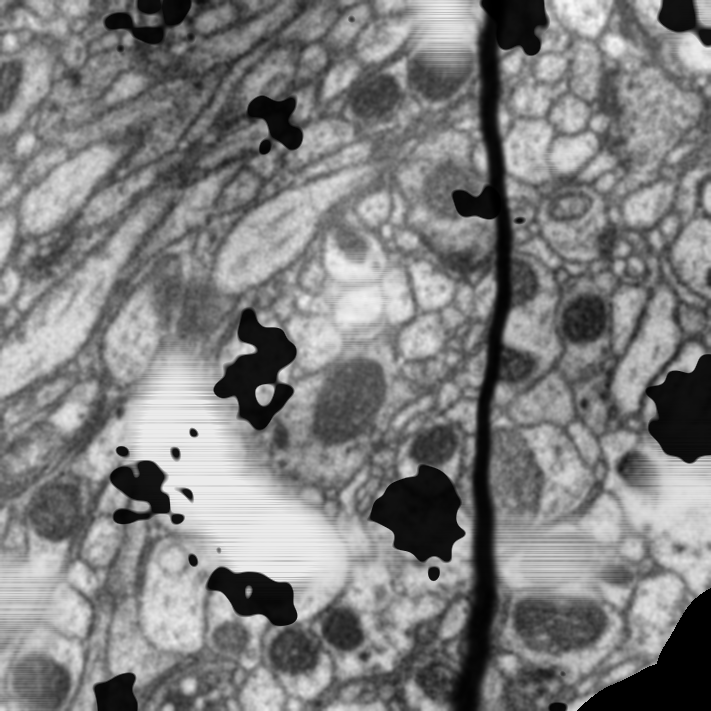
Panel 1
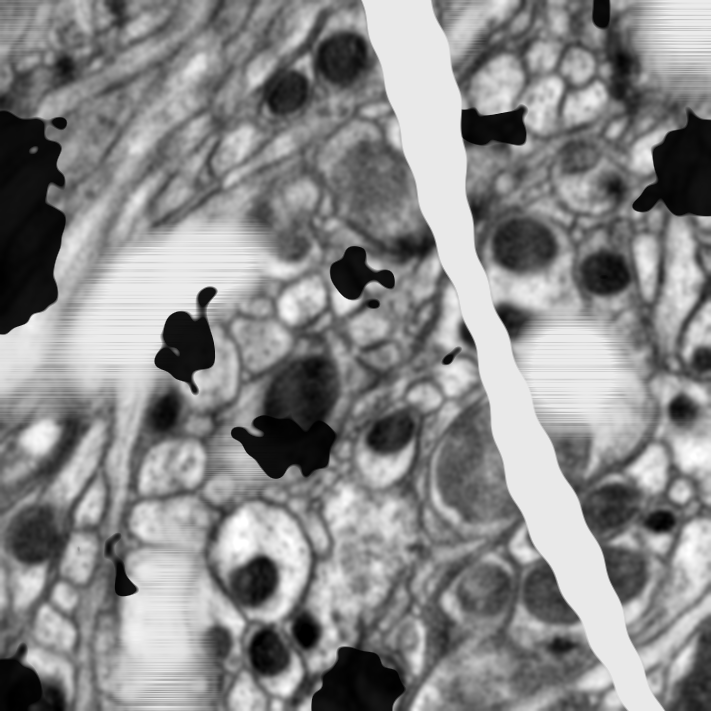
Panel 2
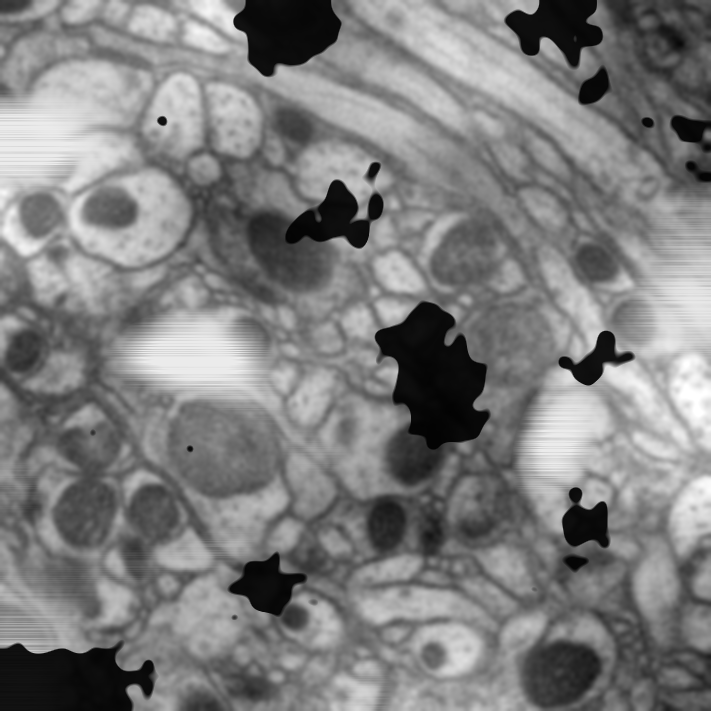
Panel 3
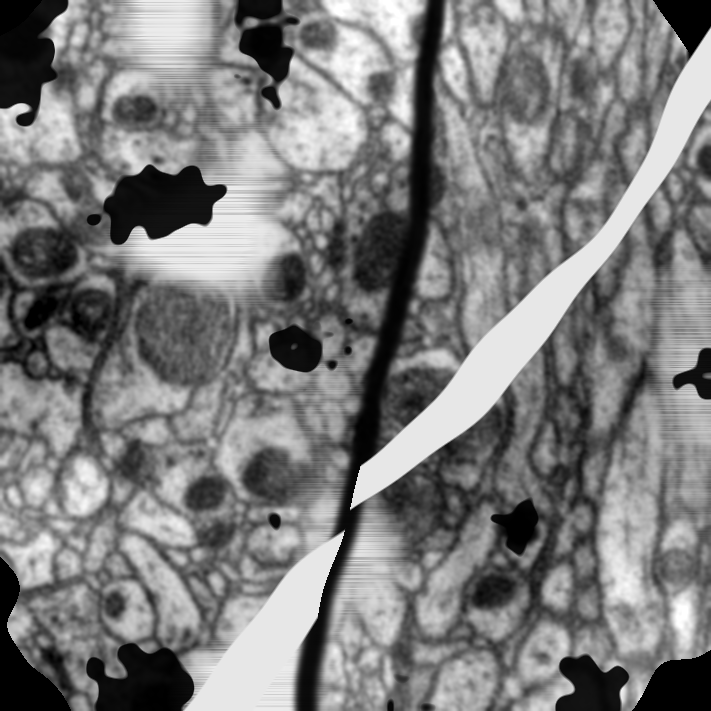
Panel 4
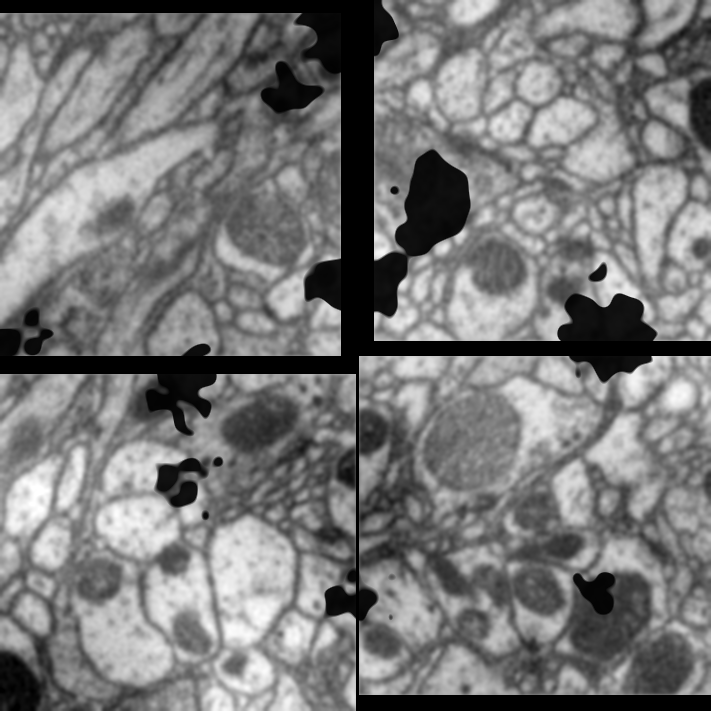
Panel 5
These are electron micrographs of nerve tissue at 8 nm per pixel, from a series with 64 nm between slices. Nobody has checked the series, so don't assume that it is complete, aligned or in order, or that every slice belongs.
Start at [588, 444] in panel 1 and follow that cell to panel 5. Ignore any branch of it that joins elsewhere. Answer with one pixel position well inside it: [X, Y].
[552, 370]

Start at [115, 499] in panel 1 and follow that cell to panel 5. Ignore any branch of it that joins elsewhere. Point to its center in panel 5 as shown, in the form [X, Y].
[70, 489]

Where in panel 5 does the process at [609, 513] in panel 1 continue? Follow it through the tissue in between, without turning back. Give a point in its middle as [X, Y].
[573, 486]

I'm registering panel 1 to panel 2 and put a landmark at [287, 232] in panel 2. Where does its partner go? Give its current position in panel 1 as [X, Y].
[356, 235]

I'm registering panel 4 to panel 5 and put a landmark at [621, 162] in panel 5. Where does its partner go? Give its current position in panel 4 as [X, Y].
[231, 626]

